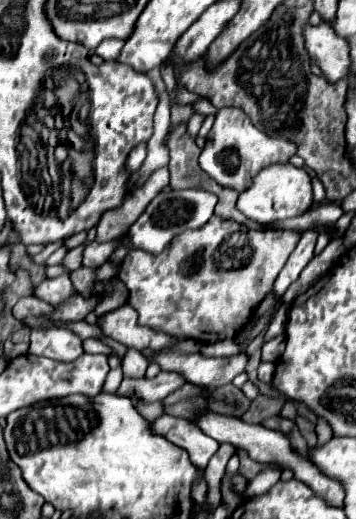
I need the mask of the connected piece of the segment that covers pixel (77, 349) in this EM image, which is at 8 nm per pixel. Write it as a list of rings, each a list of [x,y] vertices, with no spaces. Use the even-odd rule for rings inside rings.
[[[34,328],[30,334],[30,354],[46,356],[60,362],[72,362],[84,354],[82,340],[66,328]]]

